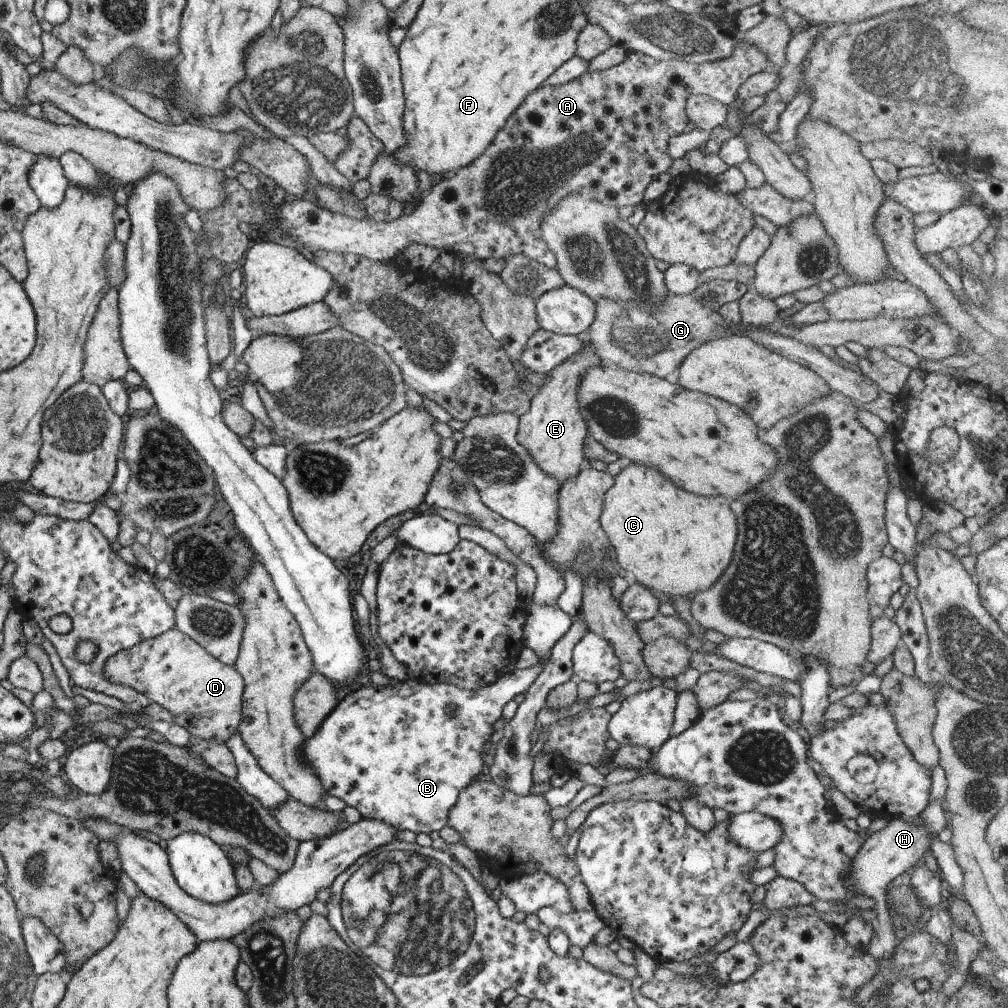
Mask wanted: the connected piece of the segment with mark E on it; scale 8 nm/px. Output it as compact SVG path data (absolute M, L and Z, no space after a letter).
M585 334L580 335L581 348L577 354L565 358L545 375L545 382L537 392L530 397L529 410L518 417L515 440L527 450L533 462L541 471L555 478L559 487L565 480L577 476L584 465L583 439L587 434L585 420L579 414L577 406L577 384L579 378L589 370L603 366L595 348L589 344Z

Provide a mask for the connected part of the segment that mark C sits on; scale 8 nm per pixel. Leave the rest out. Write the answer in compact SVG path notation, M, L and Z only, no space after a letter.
M627 464L613 476L613 484L603 497L599 521L614 548L612 559L615 567L626 575L630 582L651 588L667 597L689 596L693 592L707 590L729 564L735 544L735 520L725 498L693 496L685 490L679 490L665 476L659 476L655 468L643 468L641 464Z

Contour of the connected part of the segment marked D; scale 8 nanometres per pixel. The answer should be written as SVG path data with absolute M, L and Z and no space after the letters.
M177 628L109 656L103 664L103 676L113 684L128 685L162 706L175 717L174 724L187 730L189 736L224 744L239 725L244 688L241 676L233 666L207 655Z

